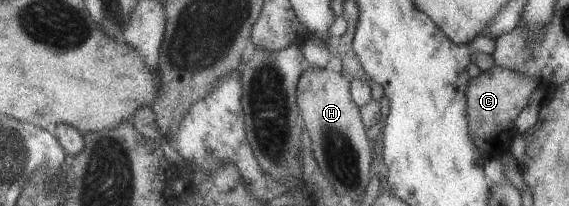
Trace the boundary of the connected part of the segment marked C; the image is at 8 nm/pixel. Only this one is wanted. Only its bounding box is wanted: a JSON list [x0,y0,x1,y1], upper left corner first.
[465,65,535,159]

